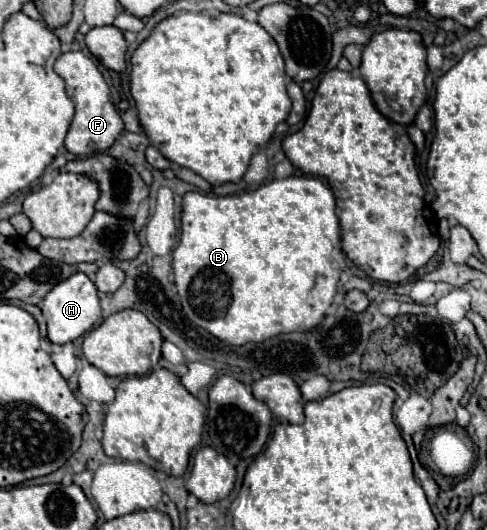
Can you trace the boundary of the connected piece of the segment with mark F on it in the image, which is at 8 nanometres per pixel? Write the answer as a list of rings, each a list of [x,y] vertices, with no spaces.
[[[80,51],[62,53],[54,63],[54,71],[64,79],[66,93],[76,105],[76,115],[70,123],[66,143],[64,143],[66,149],[78,157],[106,151],[116,141],[116,137],[122,133],[124,123],[122,123],[120,111],[114,107],[110,87],[106,85],[102,73],[94,65],[94,61]]]

